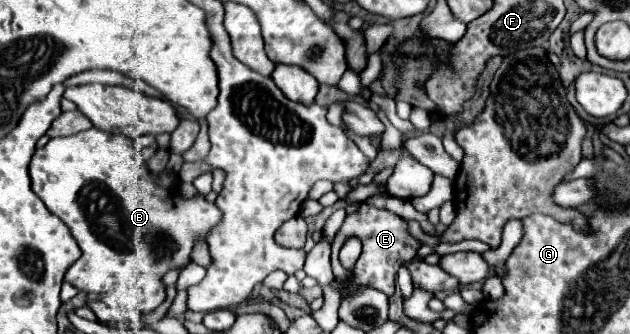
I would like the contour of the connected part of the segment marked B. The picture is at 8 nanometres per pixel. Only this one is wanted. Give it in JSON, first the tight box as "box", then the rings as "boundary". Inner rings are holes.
{"box":[30,128,222,292],"boundary":[[[90,128],[72,136],[52,138],[44,148],[36,150],[30,160],[32,192],[70,228],[70,234],[82,250],[82,256],[64,274],[64,280],[82,292],[114,292],[136,274],[152,272],[164,276],[168,270],[184,270],[192,264],[196,242],[206,242],[210,228],[222,220],[220,208],[202,194],[184,198],[178,188],[160,186],[160,176],[150,172],[146,162],[136,158],[136,152],[132,138]]]}

